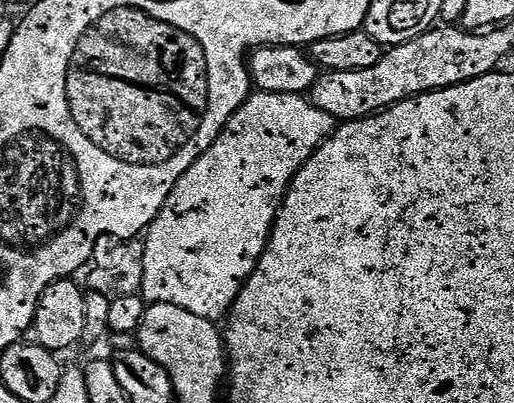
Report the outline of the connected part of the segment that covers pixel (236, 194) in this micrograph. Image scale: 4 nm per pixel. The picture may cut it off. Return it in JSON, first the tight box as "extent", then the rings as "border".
{"extent":[142,93,333,323],"border":[[[249,93],[247,102],[238,108],[238,112],[234,112],[234,116],[224,125],[223,132],[214,140],[212,147],[172,186],[162,212],[158,212],[158,216],[146,231],[146,237],[143,239],[145,276],[142,280],[142,297],[145,303],[174,304],[178,308],[186,308],[186,312],[194,312],[194,316],[202,316],[215,323],[227,319],[229,310],[238,300],[242,288],[248,282],[248,277],[254,272],[261,256],[264,255],[264,250],[268,247],[268,238],[272,235],[272,226],[276,222],[280,204],[288,192],[288,185],[292,183],[296,173],[304,167],[306,160],[310,160],[312,153],[332,136],[333,129],[333,118],[326,112],[322,112],[322,108],[318,108],[303,94]]]}

